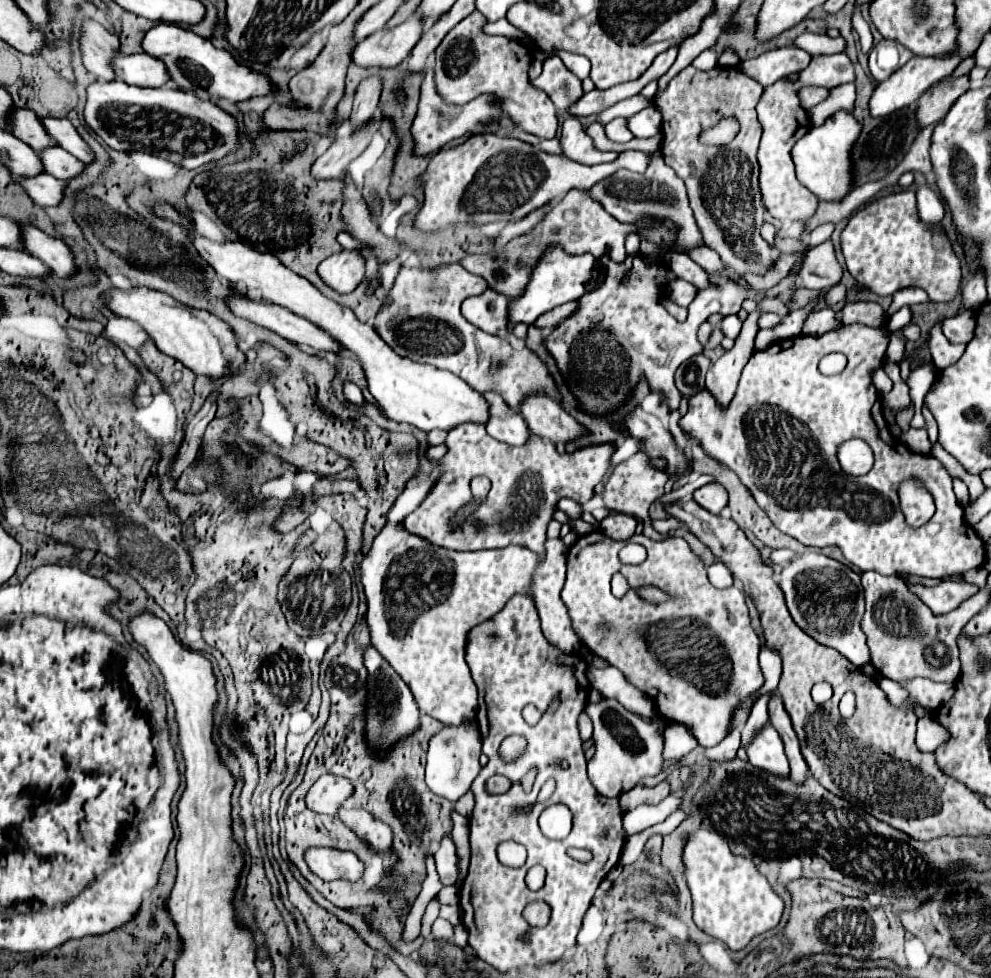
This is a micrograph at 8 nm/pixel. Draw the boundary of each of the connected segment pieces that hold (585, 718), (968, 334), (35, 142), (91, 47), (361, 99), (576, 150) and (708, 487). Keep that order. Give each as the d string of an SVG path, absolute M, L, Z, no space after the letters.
M582 712L578 718L579 730L581 730L581 738L589 740L593 734L593 722L589 720L589 716Z
M963 312L943 322L943 334L949 338L951 344L967 344L973 338L973 328L975 328L973 312Z
M17 108L15 110L15 136L19 140L25 140L31 148L35 150L45 150L57 146L55 140L45 132L39 116L27 108Z
M87 20L83 24L83 34L81 34L81 52L85 68L93 72L97 80L103 82L115 80L115 70L111 68L111 60L119 52L117 34L111 34L101 24Z
M379 76L363 78L355 90L355 102L353 102L353 114L351 114L351 126L365 124L379 108L379 96L383 90L383 80Z
M567 118L563 123L561 130L561 146L563 146L563 154L579 164L599 164L605 162L603 158L615 160L617 154L615 152L599 152L593 144L591 138L586 134L585 130L576 118Z
M711 482L711 484L705 484L705 486L697 488L693 492L693 498L699 506L707 508L713 514L719 514L721 508L727 506L727 490L717 482Z

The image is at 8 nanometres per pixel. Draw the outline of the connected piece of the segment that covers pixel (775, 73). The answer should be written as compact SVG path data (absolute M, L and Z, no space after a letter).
M789 46L789 48L775 48L763 52L757 58L745 60L739 64L739 70L743 70L743 74L757 80L761 86L767 86L779 80L781 76L799 72L803 66L809 64L809 60L811 56L807 56L805 50Z

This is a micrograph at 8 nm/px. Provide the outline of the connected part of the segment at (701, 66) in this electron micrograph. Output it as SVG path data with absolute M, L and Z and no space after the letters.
M705 50L691 62L691 66L695 66L697 70L711 70L717 66L717 54L713 50Z

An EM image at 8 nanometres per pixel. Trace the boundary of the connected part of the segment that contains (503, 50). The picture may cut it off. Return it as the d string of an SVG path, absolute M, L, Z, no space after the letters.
M473 12L463 18L437 46L435 82L439 94L451 104L467 104L479 94L495 94L501 98L503 110L511 114L515 124L539 138L553 138L557 132L557 112L549 96L529 82L529 66L533 52L519 40L507 36L489 36L483 32L485 18Z

